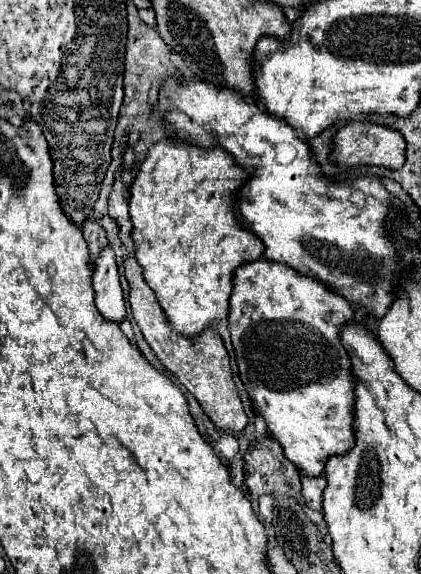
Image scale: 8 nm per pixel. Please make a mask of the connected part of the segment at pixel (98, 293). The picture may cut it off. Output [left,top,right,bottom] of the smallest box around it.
[92,245,126,323]

